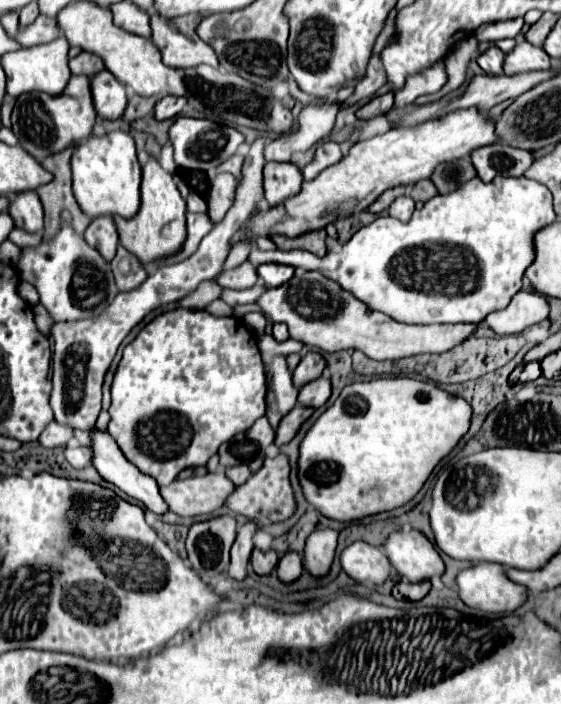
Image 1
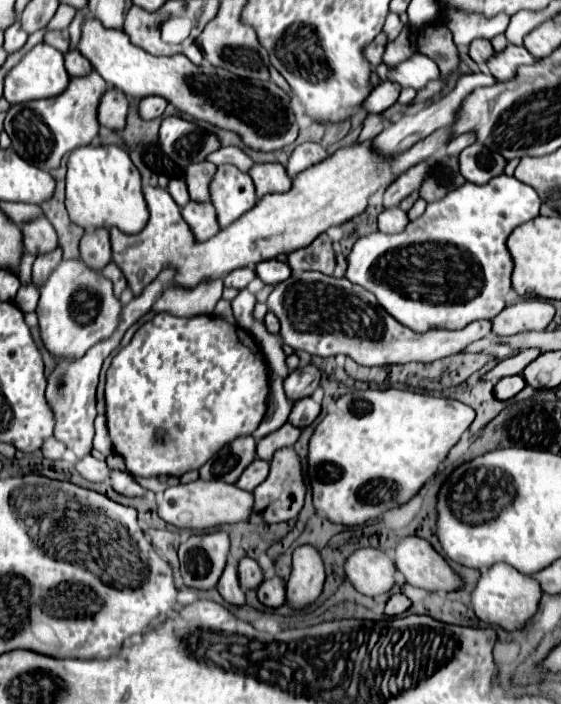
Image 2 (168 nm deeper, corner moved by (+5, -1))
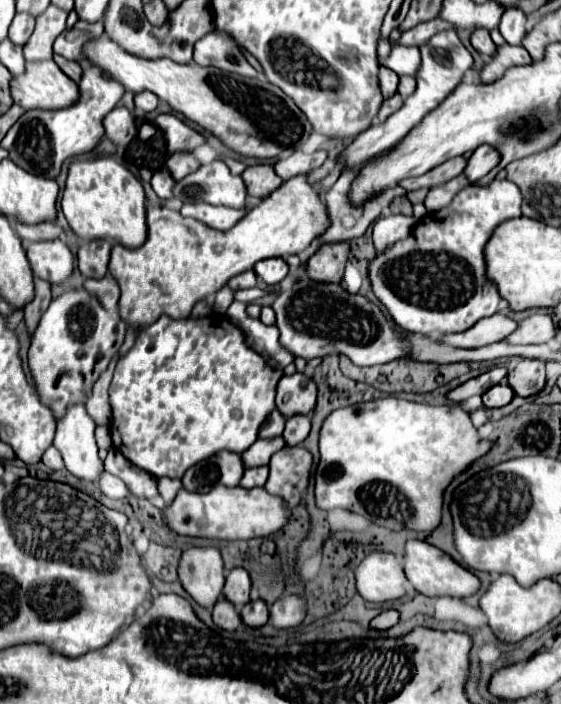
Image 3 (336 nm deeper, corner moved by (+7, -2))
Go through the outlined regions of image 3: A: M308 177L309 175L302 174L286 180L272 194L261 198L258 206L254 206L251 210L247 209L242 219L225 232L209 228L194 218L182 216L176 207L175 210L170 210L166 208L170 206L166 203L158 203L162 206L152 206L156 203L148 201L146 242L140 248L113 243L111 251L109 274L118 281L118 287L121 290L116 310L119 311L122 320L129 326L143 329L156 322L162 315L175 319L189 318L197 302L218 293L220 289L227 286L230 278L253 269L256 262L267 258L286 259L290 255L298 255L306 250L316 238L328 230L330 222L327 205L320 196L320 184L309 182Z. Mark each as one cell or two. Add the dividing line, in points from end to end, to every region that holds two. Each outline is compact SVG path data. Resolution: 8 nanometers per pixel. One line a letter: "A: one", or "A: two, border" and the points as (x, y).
A: one

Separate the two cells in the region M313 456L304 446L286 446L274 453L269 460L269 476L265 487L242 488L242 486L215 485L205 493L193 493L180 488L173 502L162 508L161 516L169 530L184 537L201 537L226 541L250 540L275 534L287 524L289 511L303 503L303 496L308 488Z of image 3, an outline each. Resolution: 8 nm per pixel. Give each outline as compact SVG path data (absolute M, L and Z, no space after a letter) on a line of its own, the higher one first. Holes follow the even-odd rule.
M301 445L286 446L270 457L265 489L269 494L282 498L289 511L304 501L312 459L309 450Z
M215 485L205 493L193 493L190 490L180 488L173 502L162 508L161 516L169 530L184 537L201 537L221 539L226 541L250 540L275 534L287 524L289 510L282 498L269 494L265 487L242 488L242 486Z

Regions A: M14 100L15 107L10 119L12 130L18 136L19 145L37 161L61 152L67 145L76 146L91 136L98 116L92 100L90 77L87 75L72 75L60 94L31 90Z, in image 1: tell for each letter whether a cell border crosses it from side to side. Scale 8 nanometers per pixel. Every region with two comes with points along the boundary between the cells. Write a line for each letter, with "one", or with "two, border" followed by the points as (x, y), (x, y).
A: one

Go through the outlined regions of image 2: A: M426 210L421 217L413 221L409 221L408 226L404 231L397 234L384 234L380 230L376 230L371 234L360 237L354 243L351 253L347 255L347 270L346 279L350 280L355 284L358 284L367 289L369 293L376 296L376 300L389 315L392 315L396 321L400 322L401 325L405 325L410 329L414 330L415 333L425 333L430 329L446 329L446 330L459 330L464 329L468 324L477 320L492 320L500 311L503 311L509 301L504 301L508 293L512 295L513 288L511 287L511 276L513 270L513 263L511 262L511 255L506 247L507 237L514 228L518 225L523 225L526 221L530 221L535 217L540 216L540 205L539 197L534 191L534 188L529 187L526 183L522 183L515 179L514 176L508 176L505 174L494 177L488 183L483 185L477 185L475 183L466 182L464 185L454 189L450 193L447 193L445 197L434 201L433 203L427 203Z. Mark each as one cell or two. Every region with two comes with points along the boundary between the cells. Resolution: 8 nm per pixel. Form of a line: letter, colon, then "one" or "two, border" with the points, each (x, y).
A: one

